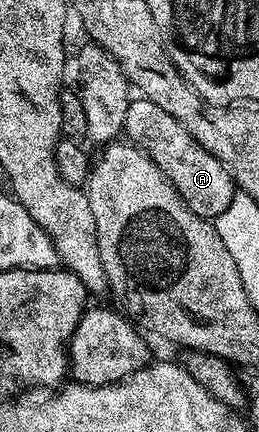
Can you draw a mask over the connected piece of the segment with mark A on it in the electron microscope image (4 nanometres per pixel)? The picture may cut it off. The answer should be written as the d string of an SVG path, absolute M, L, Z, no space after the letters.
M136 97L125 112L123 134L126 141L144 150L153 164L161 168L173 188L177 188L184 204L197 212L197 216L213 220L221 216L225 208L229 208L229 200L233 200L237 187L225 164L221 164L221 160L217 160L217 156L213 156L205 148L201 148L201 144L193 140L191 133L173 116L169 116L169 112L165 112L165 108L157 108L157 104L153 104L153 100L148 98Z

